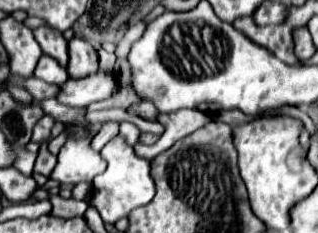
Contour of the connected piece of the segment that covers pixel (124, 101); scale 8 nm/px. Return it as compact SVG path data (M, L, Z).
M118 57L115 68L119 68L117 69L117 73L119 73L119 81L121 81L121 91L117 95L105 99L105 101L89 105L91 109L109 109L109 107L123 107L123 109L127 109L127 107L131 107L133 103L139 101L139 95L131 87L131 73L129 73L127 58L119 59Z

